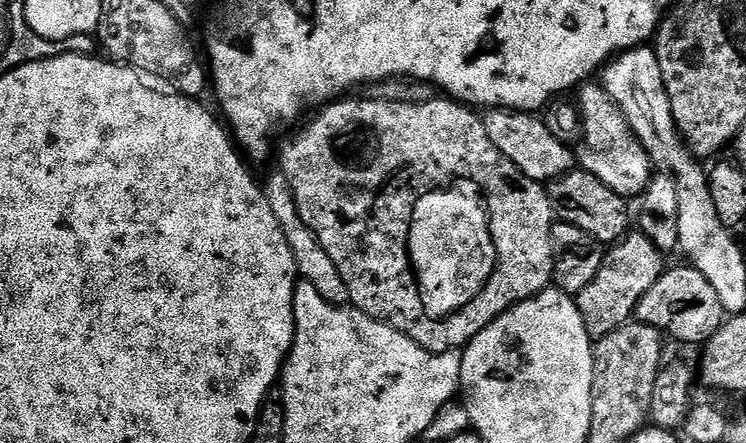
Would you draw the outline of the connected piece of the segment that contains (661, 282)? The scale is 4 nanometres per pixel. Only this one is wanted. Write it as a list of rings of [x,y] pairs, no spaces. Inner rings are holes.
[[[683,266],[684,268],[669,267],[642,294],[642,298],[636,306],[635,319],[641,324],[648,324],[665,337],[673,336],[684,344],[697,344],[703,346],[712,339],[712,335],[726,322],[725,310],[718,300],[717,291],[697,268]]]

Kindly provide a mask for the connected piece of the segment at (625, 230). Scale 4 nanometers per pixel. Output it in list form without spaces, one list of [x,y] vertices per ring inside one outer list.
[[[583,170],[570,171],[551,181],[546,191],[550,198],[553,217],[561,224],[578,226],[578,230],[590,234],[590,238],[594,238],[601,246],[611,246],[629,235],[629,201],[610,190],[610,186],[606,186],[598,178],[594,178],[594,174]]]

